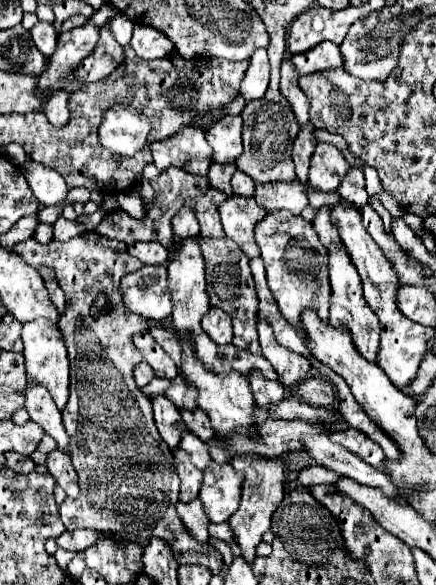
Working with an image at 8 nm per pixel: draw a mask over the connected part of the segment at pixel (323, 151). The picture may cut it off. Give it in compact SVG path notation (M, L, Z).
M319 142L313 156L311 156L311 168L309 168L309 180L307 184L321 192L333 192L337 190L339 182L347 174L351 166L347 164L343 152L335 148L333 144Z

